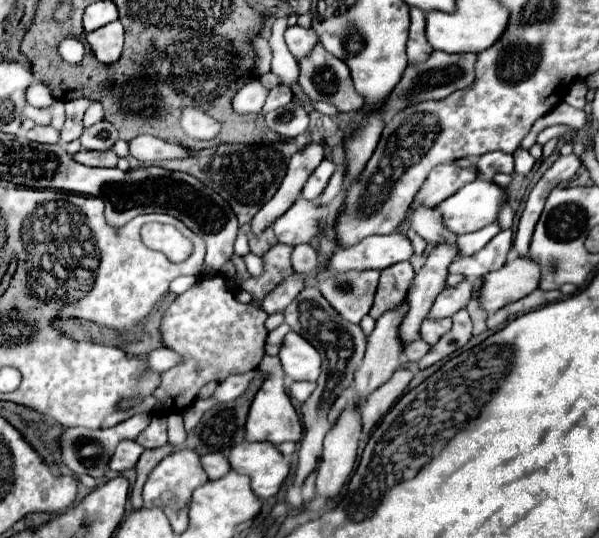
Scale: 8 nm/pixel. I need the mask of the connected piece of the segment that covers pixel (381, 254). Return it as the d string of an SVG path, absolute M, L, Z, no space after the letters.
M401 233L391 235L373 235L365 237L351 249L339 249L329 261L329 269L337 273L345 271L383 271L387 265L395 265L401 261L409 261L413 255L413 247L409 239Z

